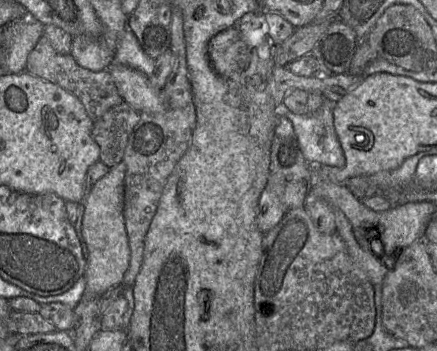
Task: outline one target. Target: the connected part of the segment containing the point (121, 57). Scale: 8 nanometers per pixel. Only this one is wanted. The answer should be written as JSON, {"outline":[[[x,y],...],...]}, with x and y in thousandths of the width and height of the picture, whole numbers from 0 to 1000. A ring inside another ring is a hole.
{"outline":[[[291,77],[265,125],[261,179],[323,202],[336,217],[348,211],[355,191],[355,171],[330,151],[311,103]]]}

